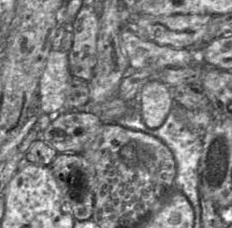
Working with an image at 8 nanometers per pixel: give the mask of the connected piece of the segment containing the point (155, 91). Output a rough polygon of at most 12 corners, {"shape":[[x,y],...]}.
{"shape":[[151,80],[133,102],[142,121],[155,129],[164,123],[174,98],[167,85]]}

